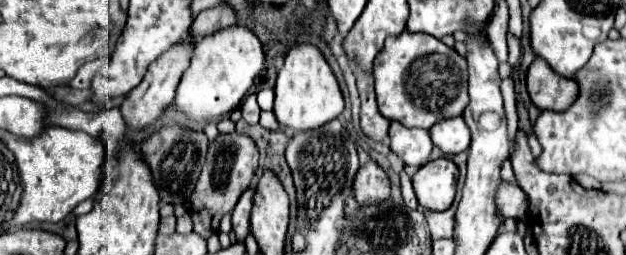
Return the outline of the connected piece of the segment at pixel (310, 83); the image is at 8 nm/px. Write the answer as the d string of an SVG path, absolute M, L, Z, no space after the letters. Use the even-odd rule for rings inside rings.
M297 43L285 55L285 63L277 75L275 85L275 107L273 113L281 127L291 127L293 131L305 131L325 125L343 111L343 95L339 83L325 61L323 53L311 43Z

